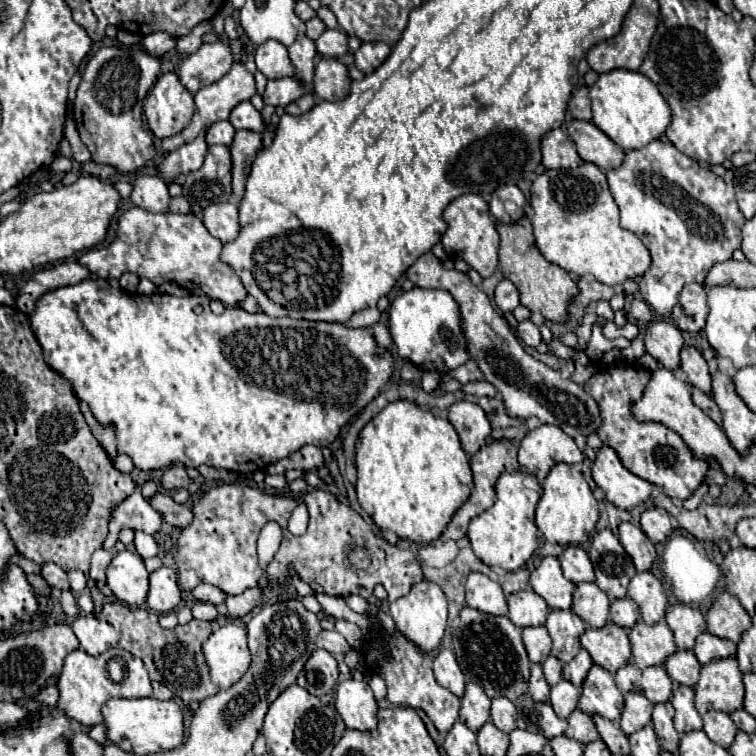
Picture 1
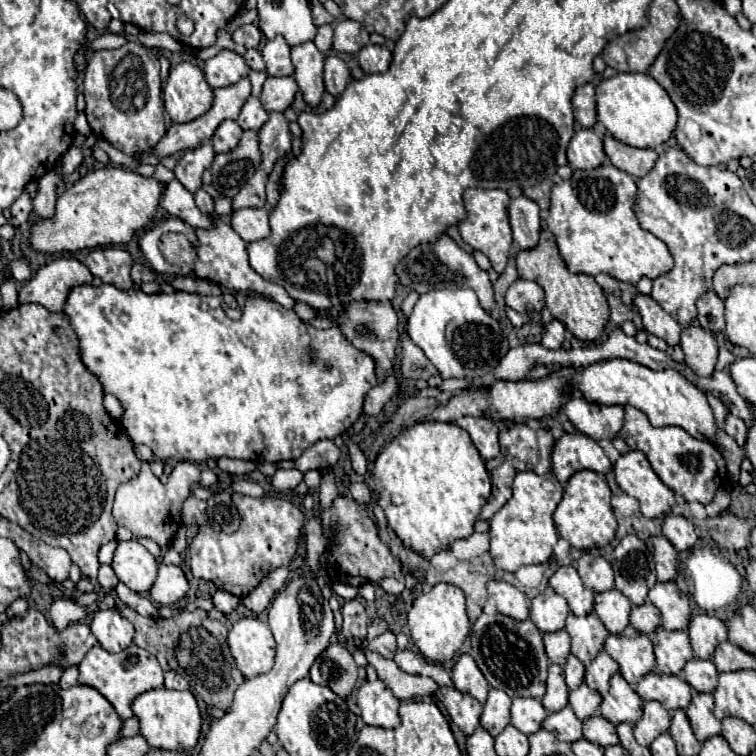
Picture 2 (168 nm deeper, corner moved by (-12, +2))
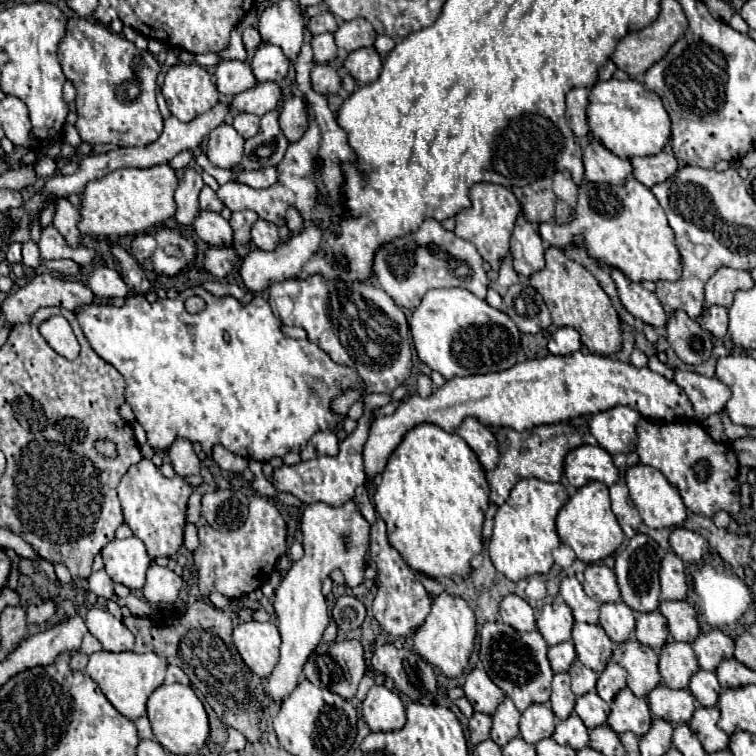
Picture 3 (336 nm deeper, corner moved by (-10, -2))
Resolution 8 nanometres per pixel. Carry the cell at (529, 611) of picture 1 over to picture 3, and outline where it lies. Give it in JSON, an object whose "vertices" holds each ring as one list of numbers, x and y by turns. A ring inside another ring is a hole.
{"vertices":[[562,598,554,600,552,604,546,604,538,616,538,630,548,642,548,646,556,646,560,642,570,640,574,626,572,610,562,602]]}

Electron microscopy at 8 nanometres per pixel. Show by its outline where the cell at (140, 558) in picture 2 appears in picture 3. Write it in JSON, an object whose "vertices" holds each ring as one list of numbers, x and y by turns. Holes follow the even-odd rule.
{"vertices":[[114,538,102,548,104,570,106,574,130,590,140,590,146,580,146,570,150,566,150,558,146,554,146,546,140,538]]}

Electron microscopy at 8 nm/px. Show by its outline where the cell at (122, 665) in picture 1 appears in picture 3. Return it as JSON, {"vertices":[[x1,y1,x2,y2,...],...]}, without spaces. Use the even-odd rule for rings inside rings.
{"vertices":[[96,652,90,656,90,662,86,666,86,674,100,686,104,696,110,700,110,704,124,714,130,720,138,720,140,716,146,716,146,702,150,694,162,686,166,668,162,660,154,652,136,654,136,652]]}

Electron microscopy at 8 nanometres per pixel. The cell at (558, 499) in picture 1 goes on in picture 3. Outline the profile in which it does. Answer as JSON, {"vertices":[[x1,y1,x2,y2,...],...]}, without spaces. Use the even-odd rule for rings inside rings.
{"vertices":[[590,482,582,488,578,488,578,492,558,512,556,530,558,530,562,544,570,546,576,552,576,556,586,564,594,564,594,562,608,558,610,554,614,554,620,548,620,544,624,540,624,532,614,516,614,512,610,510,608,488,600,482]]}

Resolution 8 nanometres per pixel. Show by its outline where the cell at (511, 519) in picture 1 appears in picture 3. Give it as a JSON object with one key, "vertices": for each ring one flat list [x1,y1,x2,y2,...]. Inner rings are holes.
{"vertices":[[536,478,520,480,508,500,498,506,494,516,494,532,490,538,490,558,496,570,512,580,518,582,522,578,534,574,548,574,554,564,552,550,560,546,560,538,556,532,556,514,568,502,568,492,564,484,546,484]]}

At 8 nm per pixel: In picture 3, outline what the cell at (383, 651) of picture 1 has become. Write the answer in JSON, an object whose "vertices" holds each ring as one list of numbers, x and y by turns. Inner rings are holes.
{"vertices":[[474,712,474,716,468,722,468,730,470,730,472,744,480,744,480,742,488,740,490,738,490,716]]}

